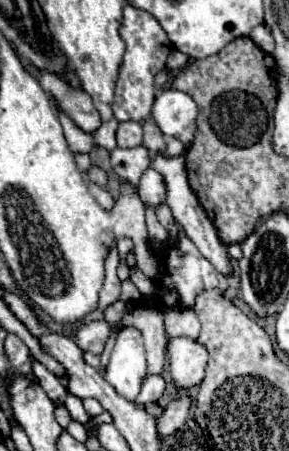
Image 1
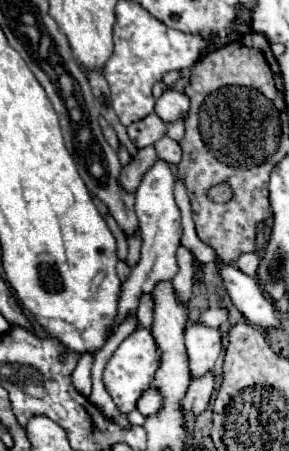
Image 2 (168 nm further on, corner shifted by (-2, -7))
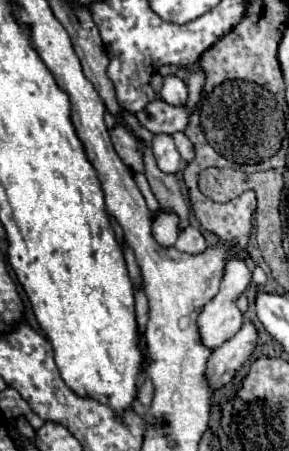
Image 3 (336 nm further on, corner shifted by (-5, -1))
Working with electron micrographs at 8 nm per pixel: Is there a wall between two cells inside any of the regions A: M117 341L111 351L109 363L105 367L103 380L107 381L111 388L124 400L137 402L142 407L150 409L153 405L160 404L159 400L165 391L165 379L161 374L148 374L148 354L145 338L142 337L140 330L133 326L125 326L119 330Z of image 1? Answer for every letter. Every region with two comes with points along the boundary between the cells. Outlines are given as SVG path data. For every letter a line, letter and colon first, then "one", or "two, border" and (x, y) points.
A: two, border (148, 374), (142, 382), (135, 398), (136, 401)

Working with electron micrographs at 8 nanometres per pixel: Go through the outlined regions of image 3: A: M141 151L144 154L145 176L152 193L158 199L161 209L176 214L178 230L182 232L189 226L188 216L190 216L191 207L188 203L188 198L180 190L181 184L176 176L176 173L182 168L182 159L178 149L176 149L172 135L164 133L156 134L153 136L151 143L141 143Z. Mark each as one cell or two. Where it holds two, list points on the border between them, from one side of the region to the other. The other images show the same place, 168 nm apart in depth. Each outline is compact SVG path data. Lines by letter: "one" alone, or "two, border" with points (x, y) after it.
A: two, border (148, 144), (156, 164), (166, 173), (175, 173)

